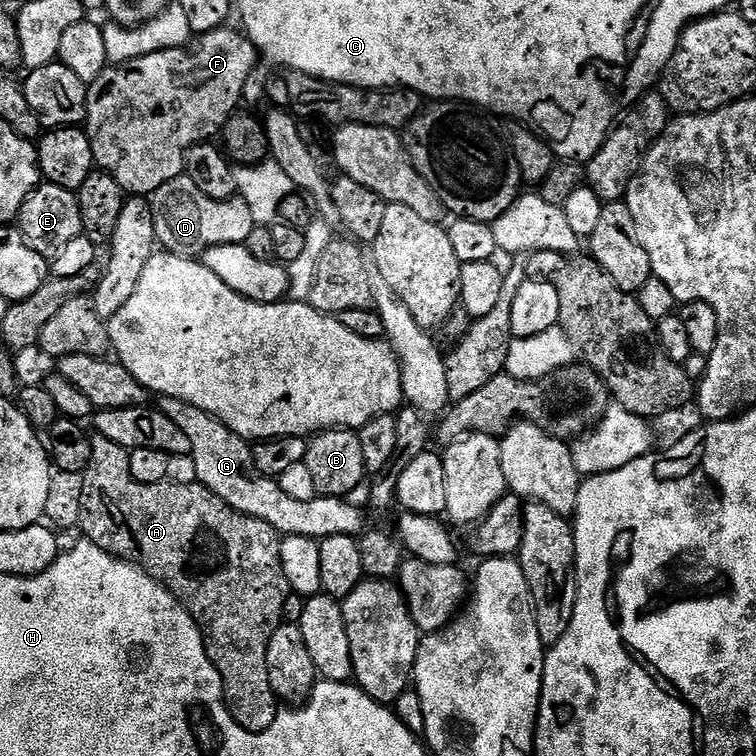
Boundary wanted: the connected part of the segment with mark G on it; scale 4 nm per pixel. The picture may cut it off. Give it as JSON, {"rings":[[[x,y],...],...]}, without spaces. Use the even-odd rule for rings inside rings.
{"rings":[[[161,396],[158,411],[166,414],[166,418],[175,422],[186,434],[186,438],[190,438],[190,455],[194,458],[194,466],[198,466],[199,483],[234,510],[274,526],[274,530],[284,536],[305,536],[322,541],[334,534],[359,537],[365,531],[365,509],[348,504],[347,499],[316,496],[310,502],[297,502],[295,498],[282,494],[280,483],[273,477],[260,475],[252,467],[252,444],[206,410],[198,410],[198,406],[190,406],[178,398]]]}

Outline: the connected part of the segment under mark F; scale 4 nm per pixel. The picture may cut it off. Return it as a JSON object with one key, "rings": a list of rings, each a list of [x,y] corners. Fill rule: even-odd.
{"rings":[[[232,27],[205,32],[191,46],[113,64],[88,85],[86,131],[96,159],[95,167],[111,174],[129,197],[151,197],[153,192],[166,186],[166,182],[174,182],[174,178],[185,175],[190,149],[219,137],[232,113],[237,111],[242,100],[242,86],[253,75],[255,68],[252,67],[258,61],[258,53],[247,35],[239,27]]]}

